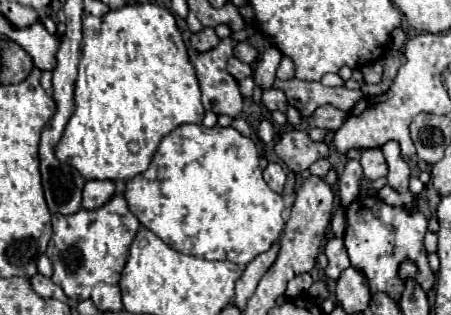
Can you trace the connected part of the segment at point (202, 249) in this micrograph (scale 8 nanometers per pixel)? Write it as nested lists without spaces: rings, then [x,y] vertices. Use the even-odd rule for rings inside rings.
[[[186,123],[170,131],[150,167],[126,181],[124,199],[136,219],[184,255],[248,265],[284,231],[284,201],[262,179],[258,147],[234,127]]]

